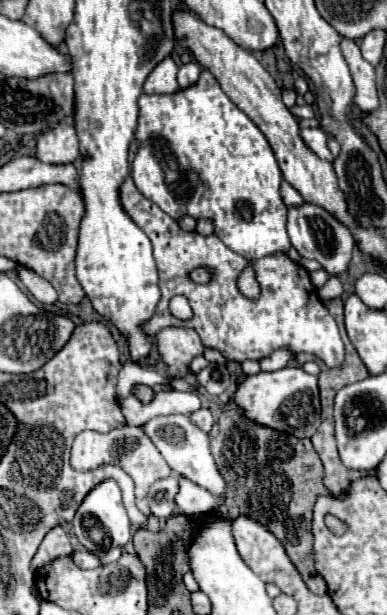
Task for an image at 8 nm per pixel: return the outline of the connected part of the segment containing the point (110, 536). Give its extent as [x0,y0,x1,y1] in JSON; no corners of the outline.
[72,479,132,555]

